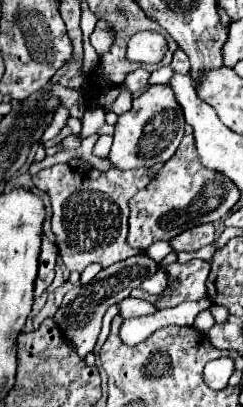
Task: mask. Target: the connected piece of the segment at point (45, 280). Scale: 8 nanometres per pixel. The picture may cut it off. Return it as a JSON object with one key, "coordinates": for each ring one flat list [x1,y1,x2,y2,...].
{"coordinates":[[47,239,47,243,43,243,45,251,49,253,43,253,41,251,41,259,39,259,39,275,37,275,37,281,35,281,35,297,41,297,45,293,45,289,51,285,53,277,55,277,55,259,57,259,57,245,51,243]]}

